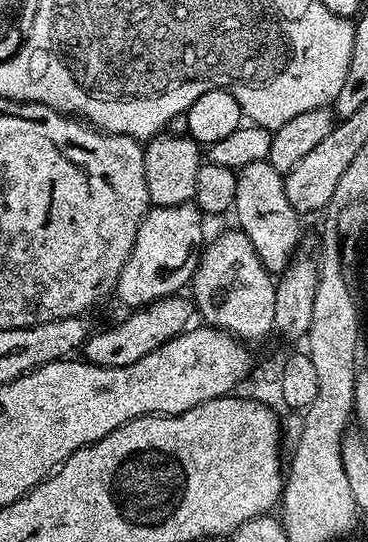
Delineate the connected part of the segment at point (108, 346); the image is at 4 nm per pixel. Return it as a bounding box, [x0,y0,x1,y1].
[83,294,194,368]

